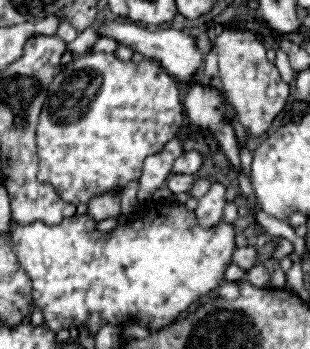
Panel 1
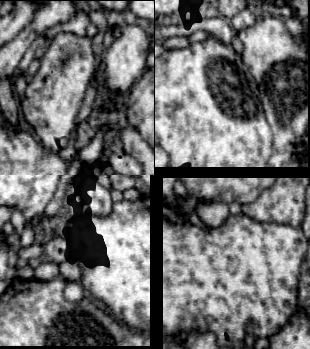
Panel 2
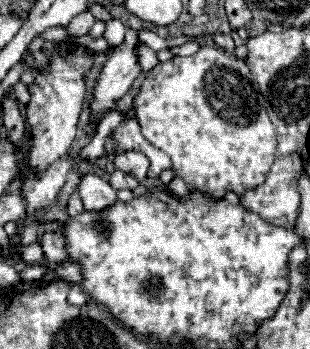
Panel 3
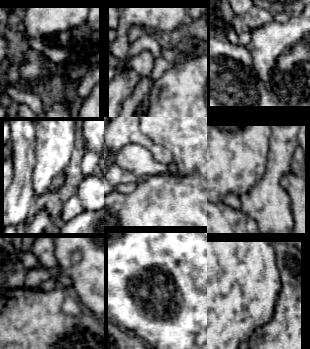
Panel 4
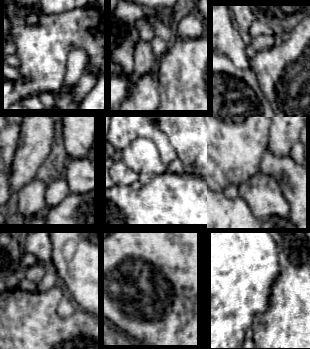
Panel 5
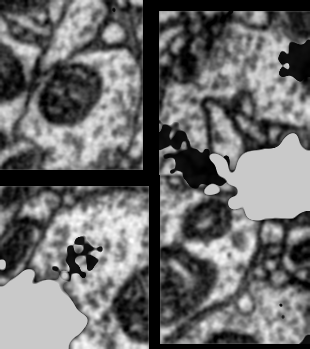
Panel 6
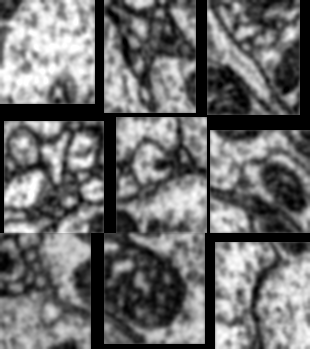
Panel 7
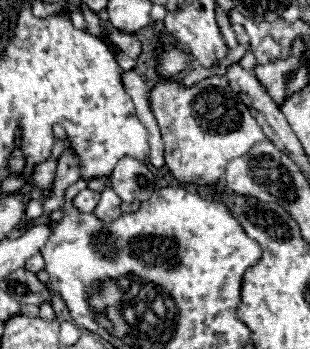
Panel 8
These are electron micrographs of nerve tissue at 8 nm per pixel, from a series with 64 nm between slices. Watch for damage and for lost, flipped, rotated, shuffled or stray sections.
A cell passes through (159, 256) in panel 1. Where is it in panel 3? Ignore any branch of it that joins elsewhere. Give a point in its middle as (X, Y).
(223, 271)

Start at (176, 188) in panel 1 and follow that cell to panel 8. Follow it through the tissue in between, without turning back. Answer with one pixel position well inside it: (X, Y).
(110, 208)

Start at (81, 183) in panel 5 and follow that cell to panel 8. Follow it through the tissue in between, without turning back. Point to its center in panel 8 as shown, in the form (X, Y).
(86, 200)

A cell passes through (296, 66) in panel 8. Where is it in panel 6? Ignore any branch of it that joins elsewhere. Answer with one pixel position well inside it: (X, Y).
(3, 67)

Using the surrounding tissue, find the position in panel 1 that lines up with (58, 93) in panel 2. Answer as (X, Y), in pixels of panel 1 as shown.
(250, 90)

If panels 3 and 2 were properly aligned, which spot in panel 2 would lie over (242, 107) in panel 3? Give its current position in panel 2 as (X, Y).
(239, 100)

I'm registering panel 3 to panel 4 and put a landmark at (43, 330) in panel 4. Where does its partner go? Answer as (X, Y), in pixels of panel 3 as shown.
(47, 323)

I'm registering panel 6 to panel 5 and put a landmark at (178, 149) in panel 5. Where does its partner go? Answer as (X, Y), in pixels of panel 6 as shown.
(124, 151)

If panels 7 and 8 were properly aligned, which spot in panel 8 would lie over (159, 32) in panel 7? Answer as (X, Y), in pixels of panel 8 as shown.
(157, 50)

